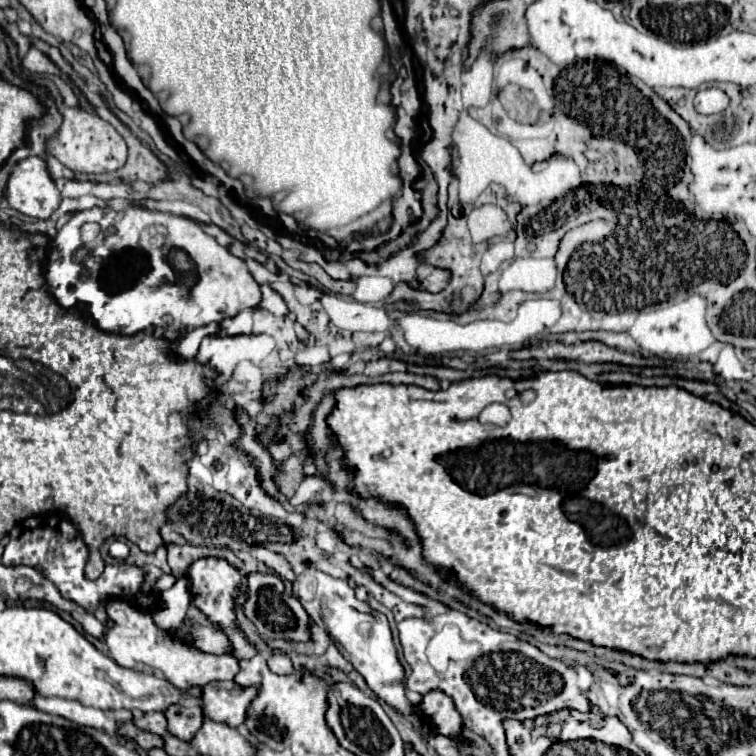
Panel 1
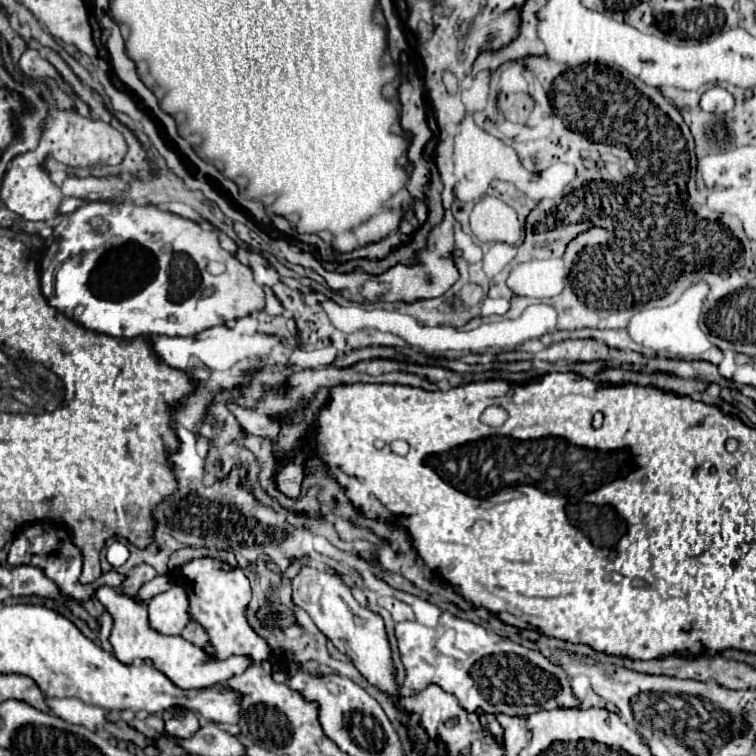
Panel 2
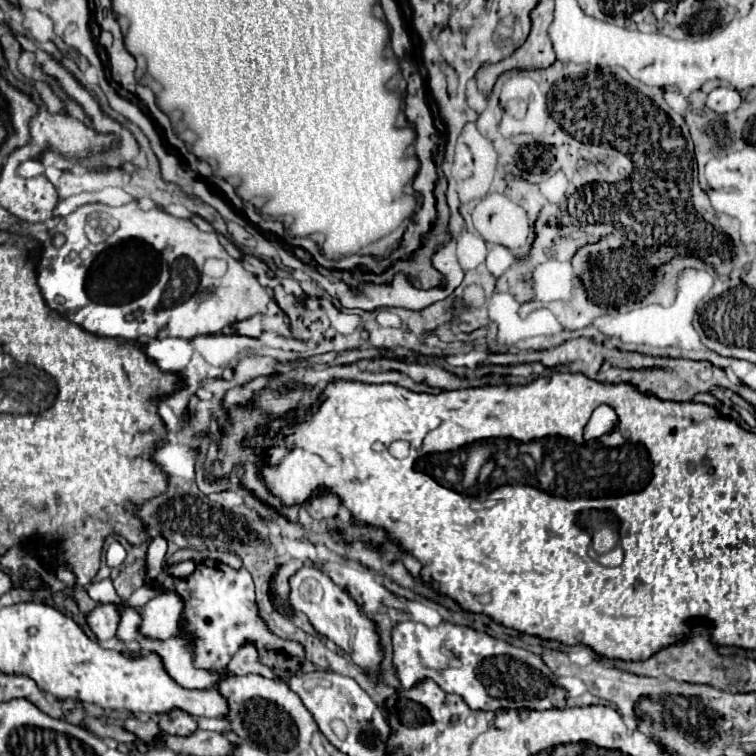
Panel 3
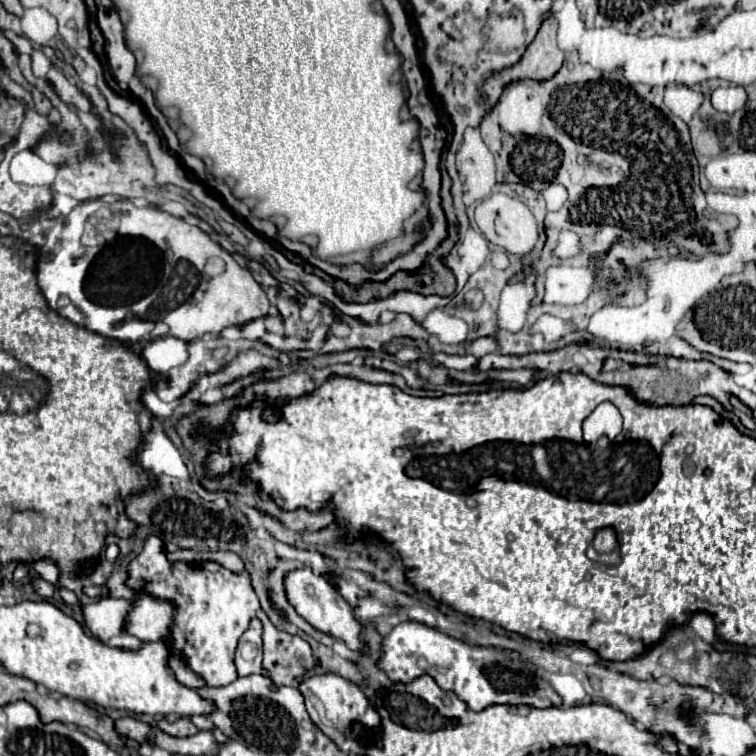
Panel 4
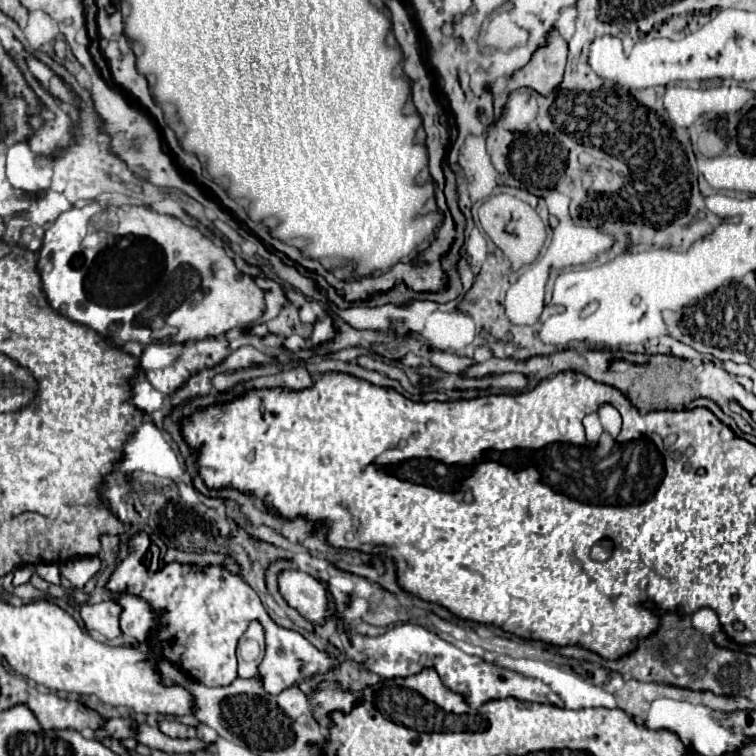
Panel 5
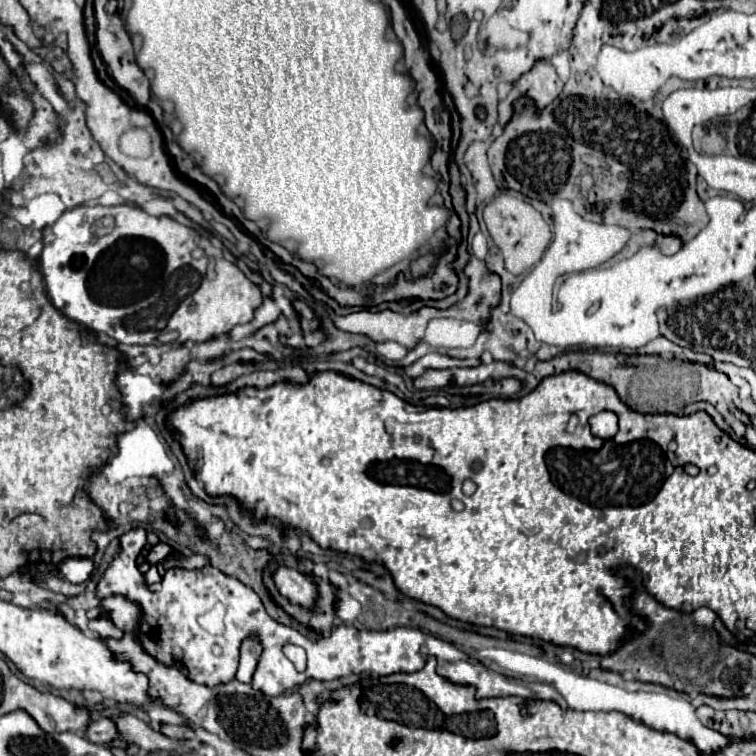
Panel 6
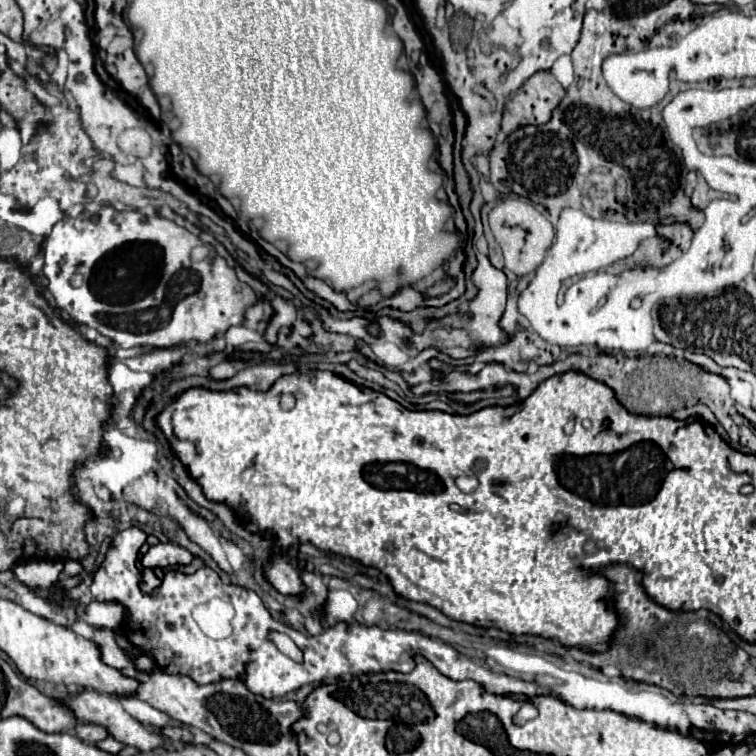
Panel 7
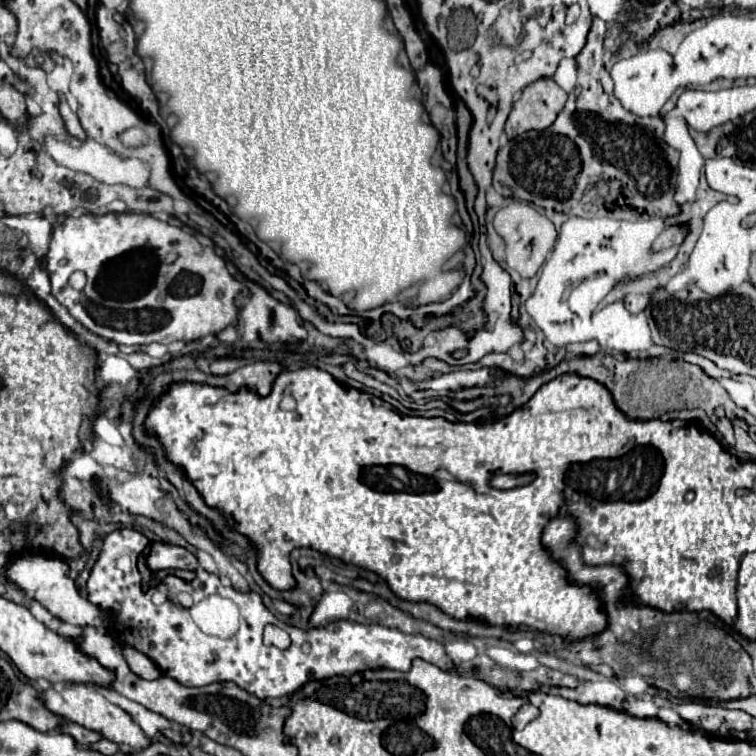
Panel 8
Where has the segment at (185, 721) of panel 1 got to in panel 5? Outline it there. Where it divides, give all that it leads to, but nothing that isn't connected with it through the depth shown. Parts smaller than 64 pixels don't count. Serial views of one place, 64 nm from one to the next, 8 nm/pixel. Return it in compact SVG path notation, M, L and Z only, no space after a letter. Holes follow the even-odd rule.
M160 722L159 729L172 738L196 738L194 726L184 726L178 722Z

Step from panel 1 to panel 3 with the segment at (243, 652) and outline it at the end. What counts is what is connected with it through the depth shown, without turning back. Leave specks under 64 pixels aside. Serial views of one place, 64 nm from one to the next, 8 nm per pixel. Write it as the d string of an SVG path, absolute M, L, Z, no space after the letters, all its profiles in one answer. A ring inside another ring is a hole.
M156 536L148 544L148 552L144 558L146 564L146 584L156 586L162 592L176 592L184 602L184 624L182 632L190 632L190 642L194 650L194 666L204 670L214 670L222 680L230 678L228 662L236 654L238 646L244 640L256 640L258 652L262 656L262 664L272 668L272 672L288 682L290 676L298 674L302 664L306 662L306 652L300 642L284 640L276 636L268 624L260 618L254 594L254 582L246 568L234 570L222 562L200 560L200 562L180 562L164 568L166 556L166 540Z

